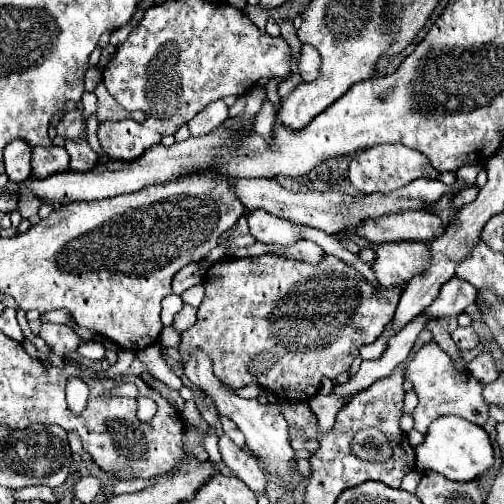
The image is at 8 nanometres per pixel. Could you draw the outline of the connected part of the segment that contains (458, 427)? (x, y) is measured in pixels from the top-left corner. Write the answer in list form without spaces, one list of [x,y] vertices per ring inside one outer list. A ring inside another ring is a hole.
[[[460,416],[436,418],[424,436],[424,442],[420,446],[416,446],[414,452],[416,452],[416,456],[414,456],[416,470],[434,470],[434,472],[446,476],[448,480],[456,480],[456,482],[474,480],[474,478],[482,476],[486,470],[490,470],[494,464],[494,450],[492,450],[490,438],[484,432],[484,428],[470,424],[468,420],[464,420]]]

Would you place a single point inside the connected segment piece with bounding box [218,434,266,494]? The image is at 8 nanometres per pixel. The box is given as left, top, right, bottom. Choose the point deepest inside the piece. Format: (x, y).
(244, 465)

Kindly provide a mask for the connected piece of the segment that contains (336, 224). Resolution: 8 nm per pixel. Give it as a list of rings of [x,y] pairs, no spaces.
[[[232,178],[230,180],[232,192],[246,206],[246,210],[252,212],[252,210],[262,208],[272,216],[288,218],[288,220],[324,230],[328,234],[334,234],[340,230],[352,230],[368,218],[380,218],[380,216],[398,214],[398,212],[406,212],[406,210],[422,210],[422,208],[438,202],[442,196],[456,194],[468,186],[472,186],[472,184],[462,184],[458,180],[454,184],[444,184],[440,180],[414,180],[406,188],[400,188],[398,192],[390,192],[390,194],[376,192],[376,194],[366,194],[366,196],[350,196],[350,194],[342,194],[342,192],[304,192],[304,194],[288,192],[274,178],[270,178],[270,180],[266,180],[266,178]]]

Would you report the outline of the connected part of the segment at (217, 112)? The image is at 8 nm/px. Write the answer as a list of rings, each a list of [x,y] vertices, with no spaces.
[[[216,100],[188,122],[188,130],[192,136],[204,136],[216,130],[226,118],[228,118],[228,106],[224,104],[224,100]]]

